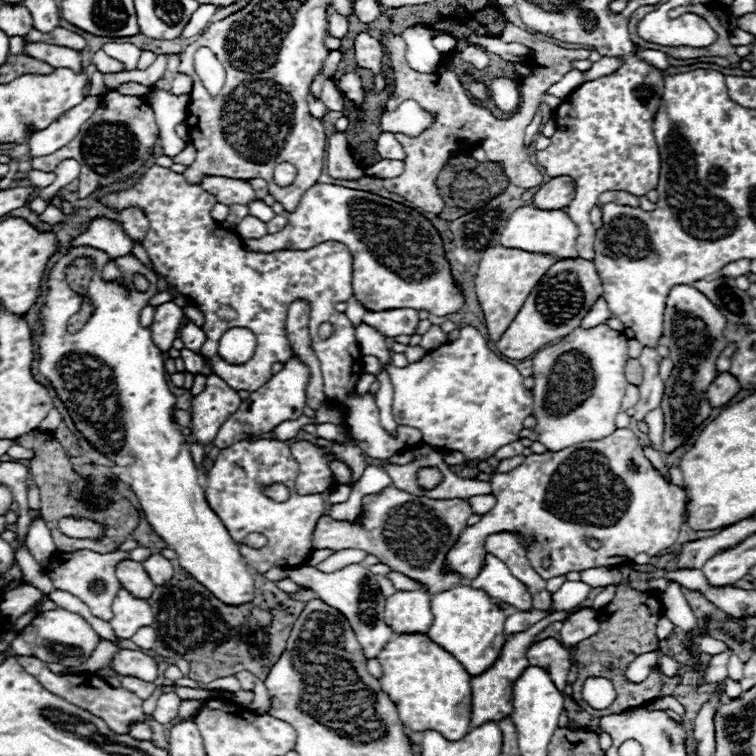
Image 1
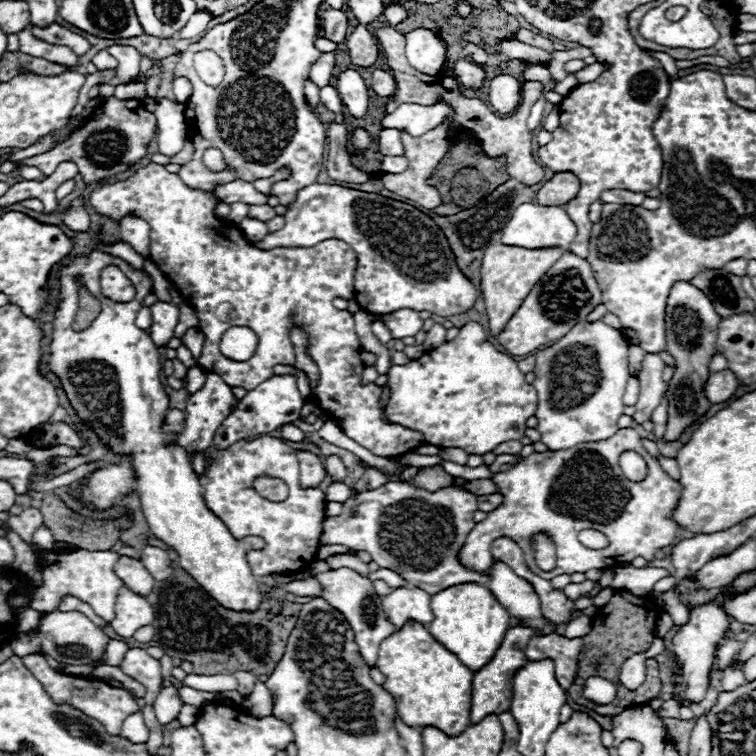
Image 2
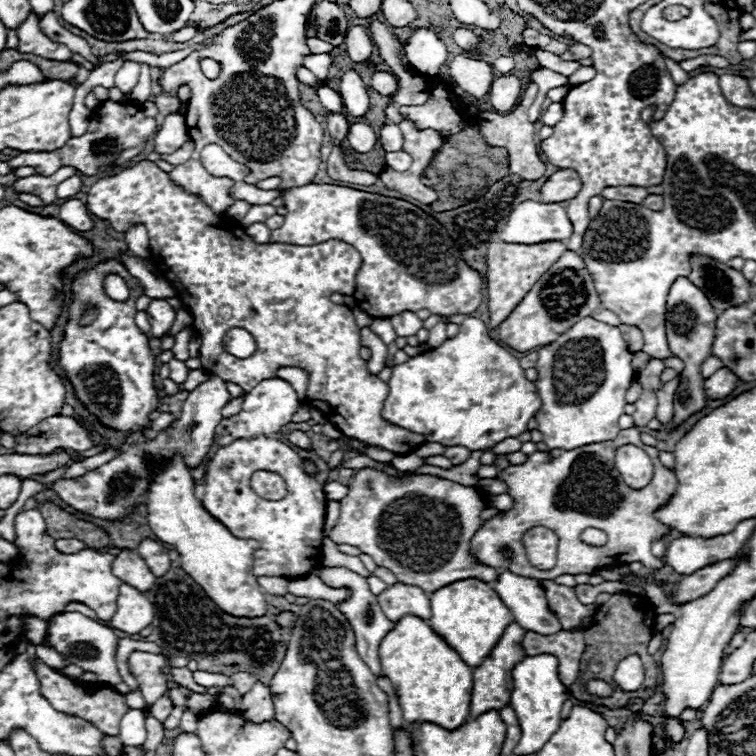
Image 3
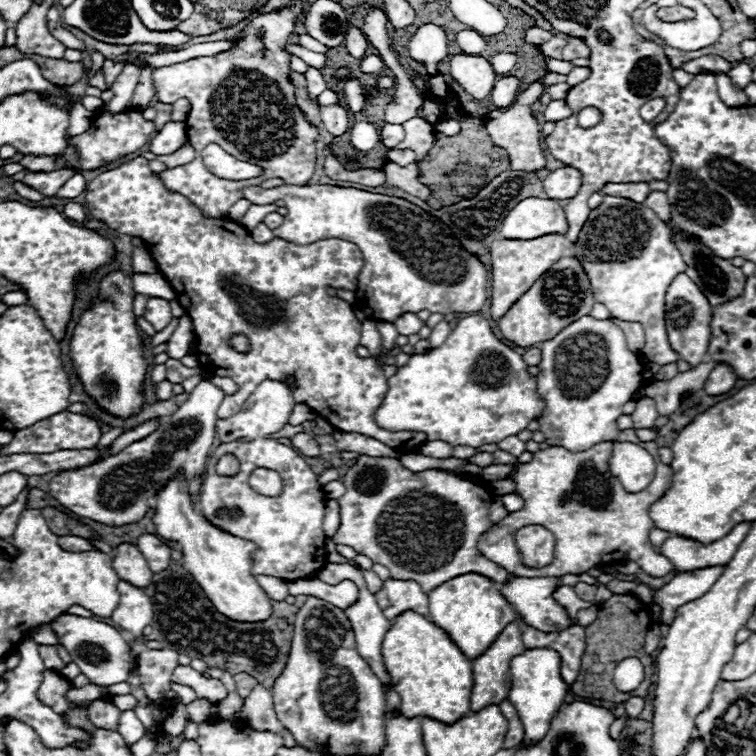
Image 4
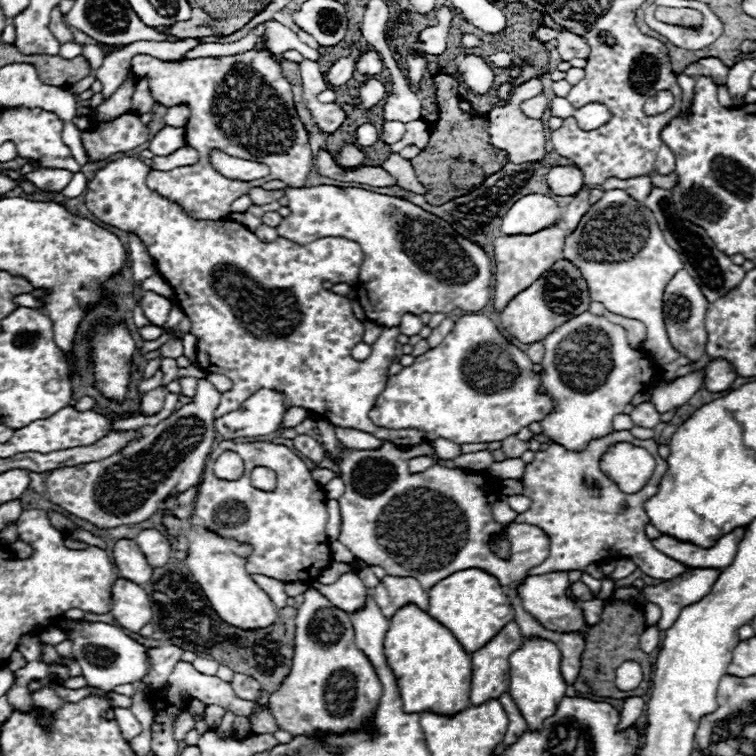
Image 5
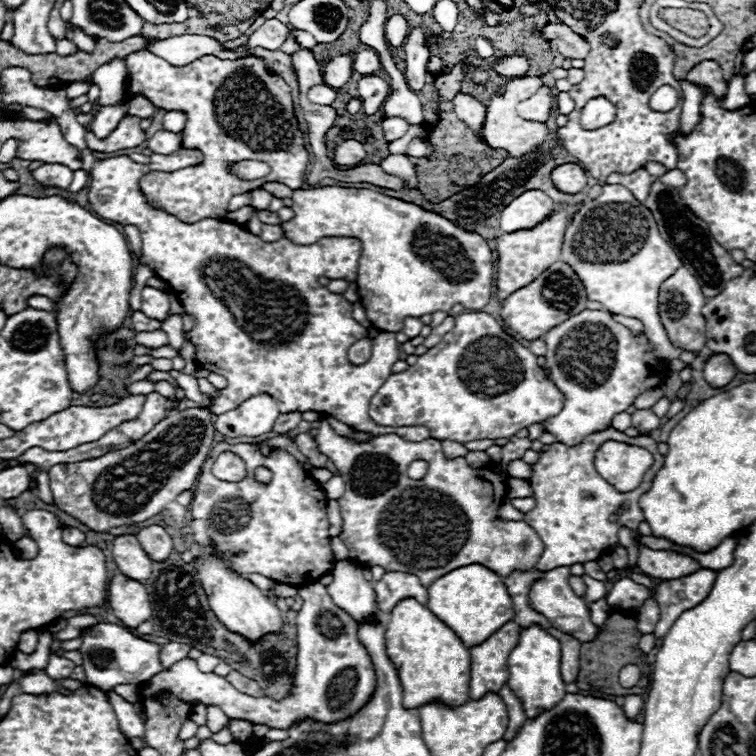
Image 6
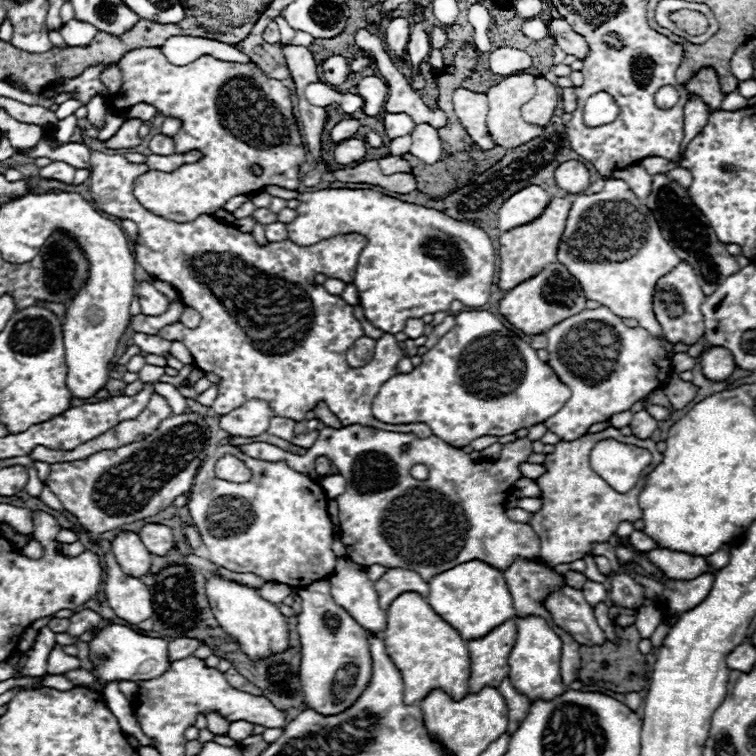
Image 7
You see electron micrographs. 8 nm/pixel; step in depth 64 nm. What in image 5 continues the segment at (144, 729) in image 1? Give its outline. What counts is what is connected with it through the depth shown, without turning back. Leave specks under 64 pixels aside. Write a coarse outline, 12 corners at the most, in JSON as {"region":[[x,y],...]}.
{"region":[[114,707],[118,726],[126,740],[142,732],[130,708]]}

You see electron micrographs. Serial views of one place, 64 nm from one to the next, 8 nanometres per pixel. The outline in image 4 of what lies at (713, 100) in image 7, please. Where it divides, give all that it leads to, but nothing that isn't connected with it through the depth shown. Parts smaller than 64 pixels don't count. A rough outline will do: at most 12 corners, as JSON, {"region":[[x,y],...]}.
{"region":[[702,56],[686,62],[690,74],[728,74],[732,68],[720,56]]}

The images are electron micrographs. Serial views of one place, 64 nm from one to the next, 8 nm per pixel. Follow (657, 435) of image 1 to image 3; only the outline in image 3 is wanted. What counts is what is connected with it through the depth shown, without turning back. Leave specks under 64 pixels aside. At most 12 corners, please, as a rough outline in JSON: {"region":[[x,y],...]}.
{"region":[[680,374],[658,388],[656,418],[666,426],[674,414]]}

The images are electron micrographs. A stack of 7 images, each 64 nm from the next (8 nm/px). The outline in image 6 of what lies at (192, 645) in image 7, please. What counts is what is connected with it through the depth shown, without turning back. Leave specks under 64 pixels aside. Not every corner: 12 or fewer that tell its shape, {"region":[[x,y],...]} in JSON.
{"region":[[168,642],[160,652],[164,668],[186,658],[190,644]]}

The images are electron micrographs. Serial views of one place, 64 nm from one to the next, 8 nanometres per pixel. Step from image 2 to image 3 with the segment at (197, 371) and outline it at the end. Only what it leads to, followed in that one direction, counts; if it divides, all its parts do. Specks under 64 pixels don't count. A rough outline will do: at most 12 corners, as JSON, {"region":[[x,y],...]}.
{"region":[[190,370],[184,390],[194,390],[208,380],[204,370]]}

